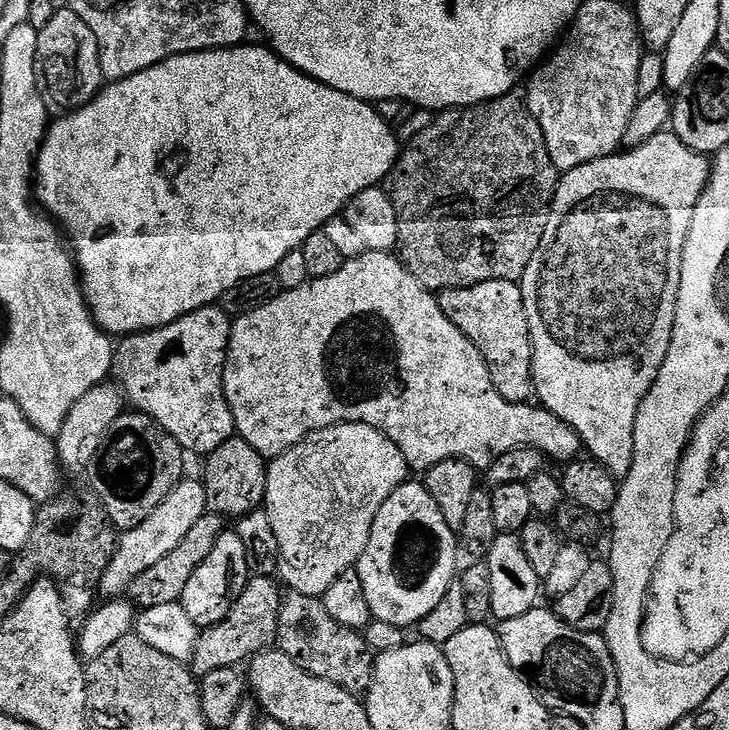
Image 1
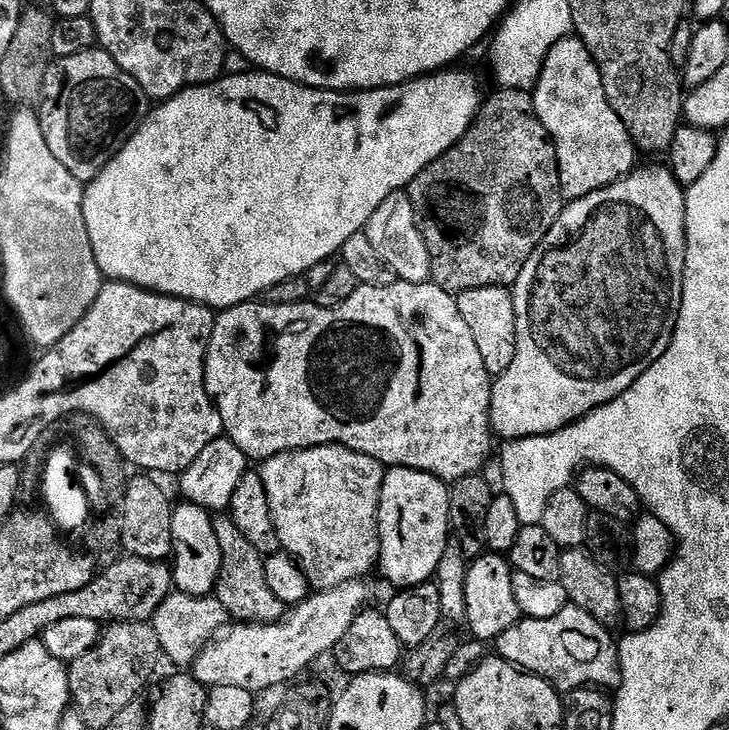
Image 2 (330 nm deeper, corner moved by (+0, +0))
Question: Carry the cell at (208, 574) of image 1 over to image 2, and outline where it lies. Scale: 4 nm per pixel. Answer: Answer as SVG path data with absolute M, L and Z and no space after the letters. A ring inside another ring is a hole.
M187 502L173 507L170 567L175 591L191 596L211 596L215 593L222 570L222 550L218 547L218 534L214 534L214 519L207 508Z

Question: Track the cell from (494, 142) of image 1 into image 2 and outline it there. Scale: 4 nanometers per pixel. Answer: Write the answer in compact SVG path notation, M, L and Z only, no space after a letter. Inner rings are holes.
M500 88L496 90L493 96L485 95L480 108L476 112L474 122L462 134L462 138L450 150L446 150L418 178L414 178L407 186L407 194L410 202L414 206L414 218L422 238L426 242L426 250L430 250L430 266L432 267L431 283L437 284L442 290L459 294L466 290L474 290L478 286L498 286L499 288L508 288L516 283L518 274L522 274L522 266L530 262L530 254L546 238L548 231L554 226L554 222L559 218L560 211L564 209L565 199L560 192L560 171L558 170L558 158L556 157L556 147L548 137L548 132L542 126L538 114L534 110L532 101L532 92L523 92L522 90L510 90L509 88Z

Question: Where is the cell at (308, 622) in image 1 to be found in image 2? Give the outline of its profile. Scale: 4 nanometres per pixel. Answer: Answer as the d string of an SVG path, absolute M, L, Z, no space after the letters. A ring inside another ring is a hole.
M220 514L215 517L214 534L218 534L218 547L222 550L222 570L214 595L218 602L222 602L229 617L242 624L272 624L284 619L286 606L272 593L270 586L266 586L264 557L254 550L254 546L250 546L250 542L246 542L242 530L234 526L231 515Z

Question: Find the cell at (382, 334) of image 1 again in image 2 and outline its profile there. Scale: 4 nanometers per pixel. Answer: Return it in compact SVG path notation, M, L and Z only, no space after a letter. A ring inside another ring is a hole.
M400 280L395 284L383 284L382 286L370 286L362 284L354 290L354 294L350 294L350 298L346 298L346 302L342 302L333 308L323 308L315 302L305 302L302 304L291 304L290 306L278 306L277 304L269 304L267 302L249 302L239 304L233 308L225 308L219 313L214 322L214 330L210 334L210 342L208 343L208 353L206 354L206 362L204 363L204 385L210 394L210 398L216 403L216 409L220 411L220 417L224 423L224 436L234 442L234 446L238 446L238 450L242 450L242 454L248 457L252 462L263 462L274 458L283 452L291 452L297 448L320 448L324 444L340 444L343 448L354 450L358 454L366 454L370 458L374 458L388 468L413 468L414 470L422 470L426 474L438 477L439 480L445 482L455 482L466 478L467 476L477 475L481 471L480 467L487 462L487 452L492 448L492 440L494 441L494 433L492 431L492 423L490 422L490 398L492 397L493 377L488 375L486 370L486 362L482 362L482 354L478 354L478 346L474 342L474 334L470 334L470 326L466 326L466 321L462 319L462 314L456 305L456 296L451 292L442 290L437 284L411 284L405 280Z

